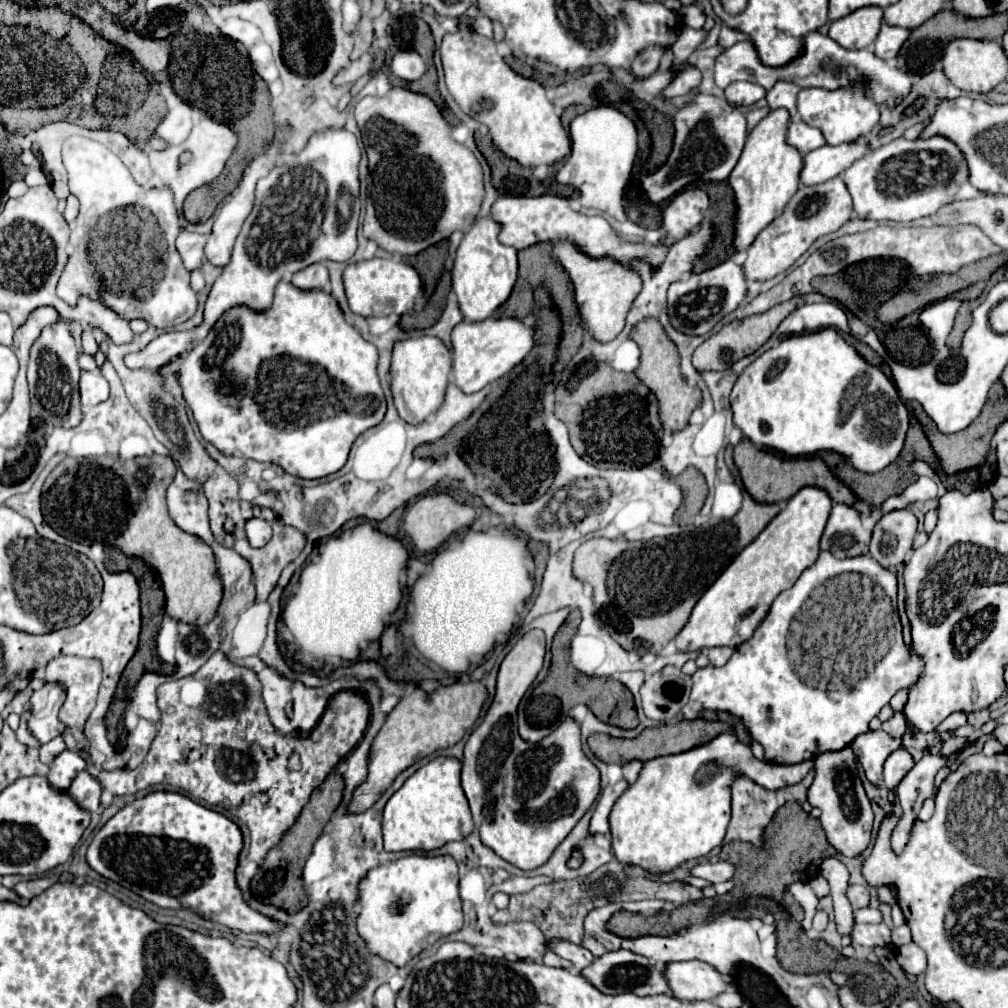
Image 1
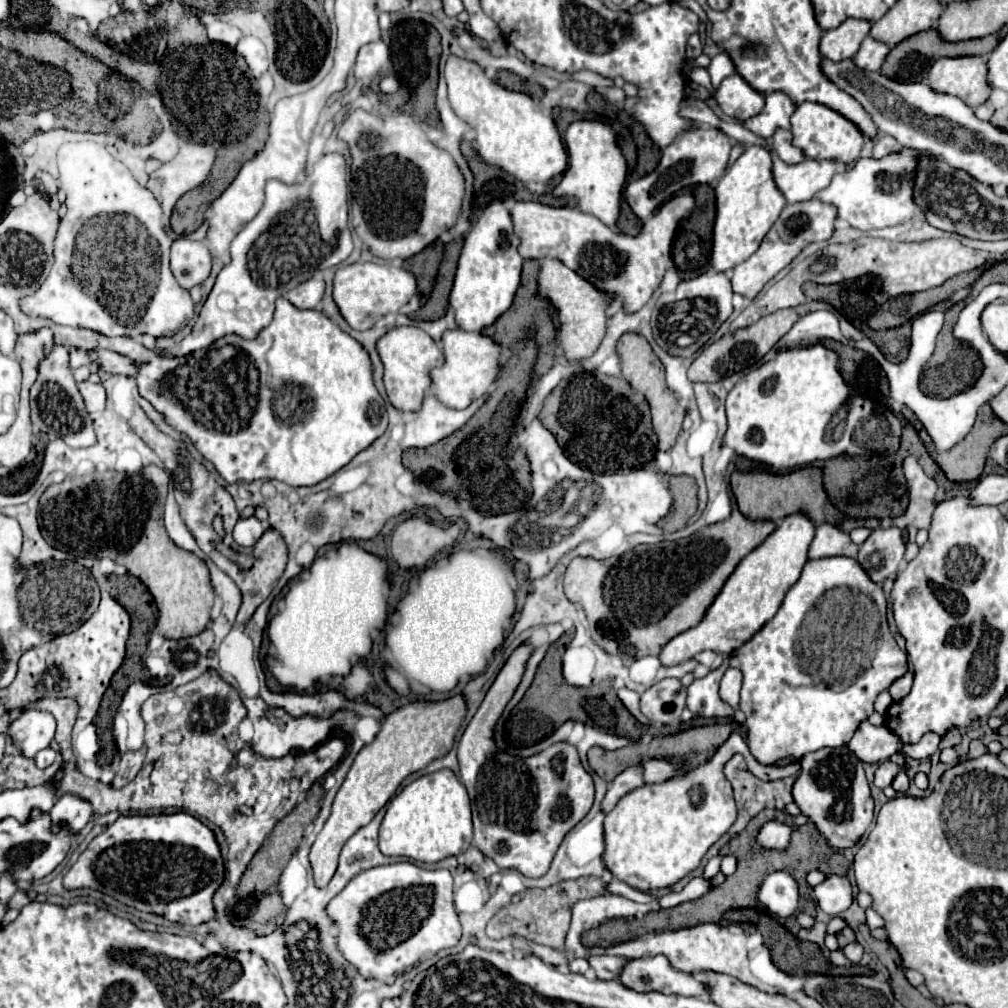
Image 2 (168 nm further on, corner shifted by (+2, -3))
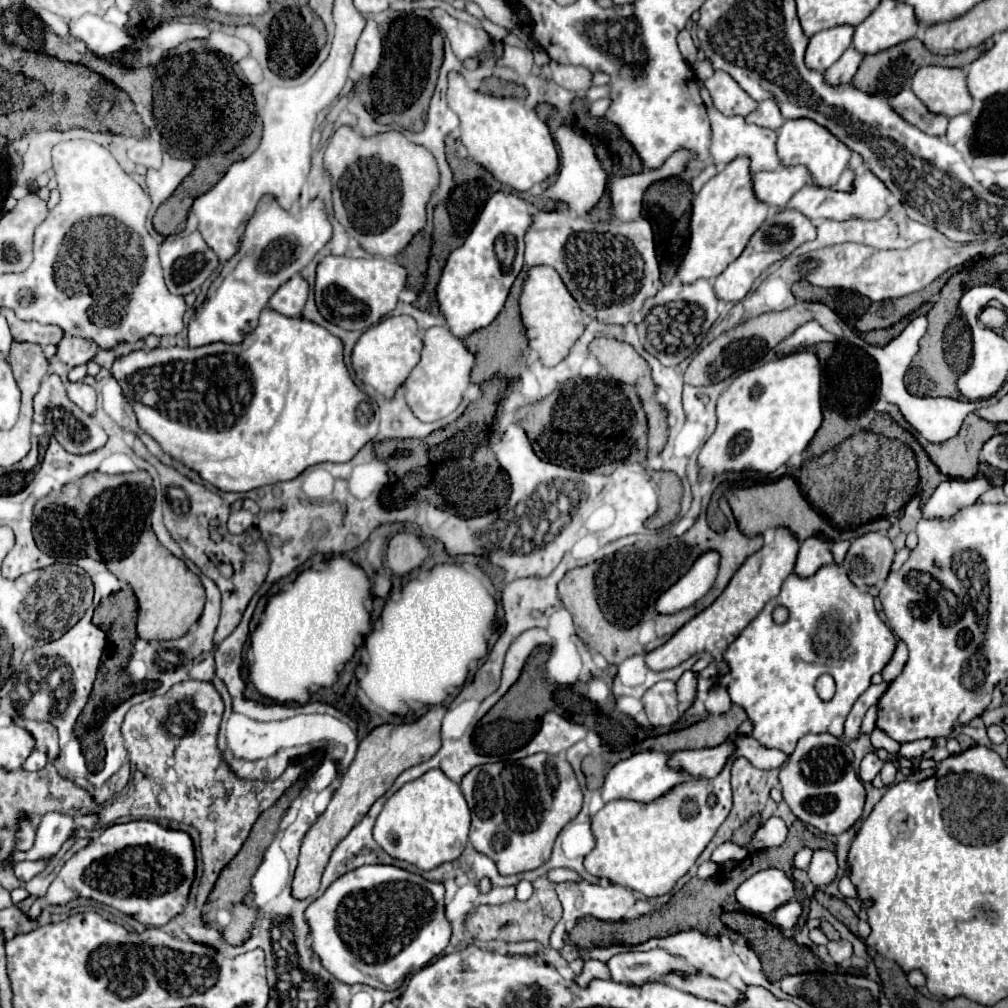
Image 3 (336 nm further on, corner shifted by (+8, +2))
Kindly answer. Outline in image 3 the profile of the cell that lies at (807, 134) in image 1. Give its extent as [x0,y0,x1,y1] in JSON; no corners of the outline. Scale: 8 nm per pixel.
[700,84,780,174]

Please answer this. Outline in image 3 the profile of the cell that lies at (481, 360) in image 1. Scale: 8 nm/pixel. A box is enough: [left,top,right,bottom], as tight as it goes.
[404,326,474,422]

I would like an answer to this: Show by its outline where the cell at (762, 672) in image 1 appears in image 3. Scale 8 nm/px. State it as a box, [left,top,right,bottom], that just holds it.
[696,562,896,754]

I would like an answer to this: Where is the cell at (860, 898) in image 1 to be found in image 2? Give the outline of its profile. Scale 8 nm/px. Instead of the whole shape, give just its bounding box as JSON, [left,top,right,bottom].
[814,875,852,915]

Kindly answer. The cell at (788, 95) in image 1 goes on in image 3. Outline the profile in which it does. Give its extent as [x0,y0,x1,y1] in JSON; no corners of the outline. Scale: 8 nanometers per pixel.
[746,98,784,130]

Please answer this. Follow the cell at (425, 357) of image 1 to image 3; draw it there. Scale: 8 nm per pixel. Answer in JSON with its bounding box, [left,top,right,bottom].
[352,316,424,398]

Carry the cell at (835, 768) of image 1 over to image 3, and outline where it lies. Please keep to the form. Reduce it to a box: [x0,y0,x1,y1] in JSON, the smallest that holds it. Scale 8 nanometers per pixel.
[780,734,866,834]

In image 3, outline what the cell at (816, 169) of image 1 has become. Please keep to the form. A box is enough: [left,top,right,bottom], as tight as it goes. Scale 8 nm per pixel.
[754,166,808,206]

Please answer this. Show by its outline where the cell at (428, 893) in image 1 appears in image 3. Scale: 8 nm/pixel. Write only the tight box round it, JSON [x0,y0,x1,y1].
[306,864,452,990]

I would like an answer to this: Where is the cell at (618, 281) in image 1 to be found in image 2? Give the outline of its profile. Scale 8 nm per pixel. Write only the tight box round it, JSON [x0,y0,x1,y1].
[538,259,610,361]

